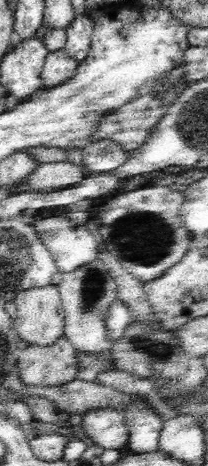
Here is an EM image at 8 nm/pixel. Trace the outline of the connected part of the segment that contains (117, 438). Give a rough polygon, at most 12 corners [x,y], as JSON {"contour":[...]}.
{"contour":[[109,408],[86,413],[86,438],[120,450],[129,437],[125,415]]}

